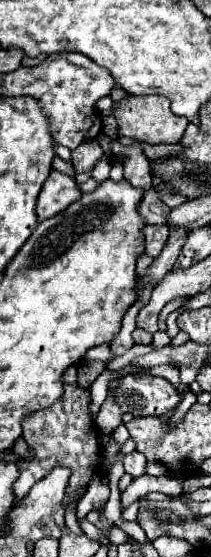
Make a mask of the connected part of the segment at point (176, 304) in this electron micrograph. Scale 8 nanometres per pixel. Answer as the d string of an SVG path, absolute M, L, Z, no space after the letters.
M176 298L164 306L163 310L161 311L161 313L159 315L159 319L158 319L159 330L166 330L167 329L166 319L167 319L168 315L172 311L183 306L183 304L187 300L189 300L189 298Z

